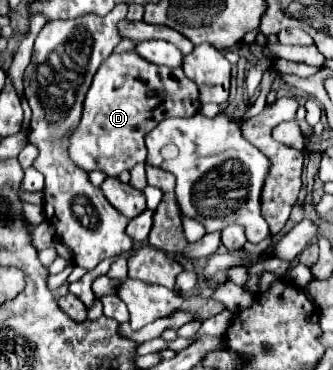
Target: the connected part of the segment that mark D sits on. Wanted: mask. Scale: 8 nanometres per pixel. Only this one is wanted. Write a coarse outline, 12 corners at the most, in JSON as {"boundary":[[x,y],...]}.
{"boundary":[[111,54],[69,154],[119,176],[145,136],[201,108],[181,68]]}

